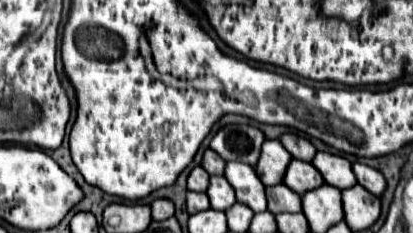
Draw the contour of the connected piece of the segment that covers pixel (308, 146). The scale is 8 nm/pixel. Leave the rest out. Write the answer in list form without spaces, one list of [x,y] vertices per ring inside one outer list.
[[[295,132],[283,134],[279,140],[281,140],[281,144],[289,150],[289,154],[291,154],[293,158],[297,158],[297,160],[311,162],[311,160],[313,160],[313,154],[317,154],[315,146],[313,146],[309,140],[305,140],[305,138],[297,136]]]

